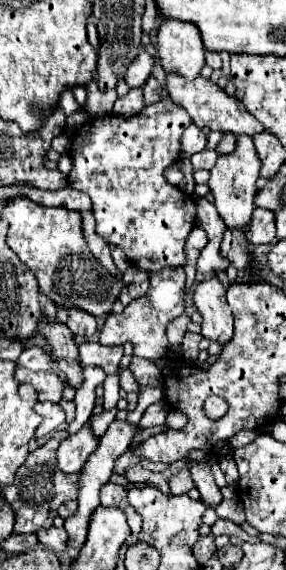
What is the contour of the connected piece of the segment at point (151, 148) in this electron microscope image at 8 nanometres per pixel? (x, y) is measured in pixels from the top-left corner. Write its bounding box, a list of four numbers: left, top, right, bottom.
[68,97,196,273]

